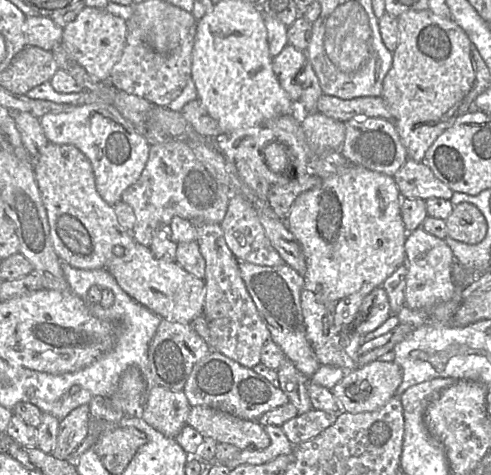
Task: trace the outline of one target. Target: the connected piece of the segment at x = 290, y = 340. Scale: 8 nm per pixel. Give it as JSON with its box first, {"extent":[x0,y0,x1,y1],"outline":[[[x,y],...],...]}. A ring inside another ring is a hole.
{"extent":[239,261,320,378],"outline":[[[239,261],[239,270],[246,288],[254,301],[256,308],[270,332],[270,340],[277,344],[299,371],[310,378],[320,368],[311,344],[306,336],[306,327],[301,308],[301,292],[304,287],[304,276],[287,263],[280,266],[262,266],[245,261]]]}

